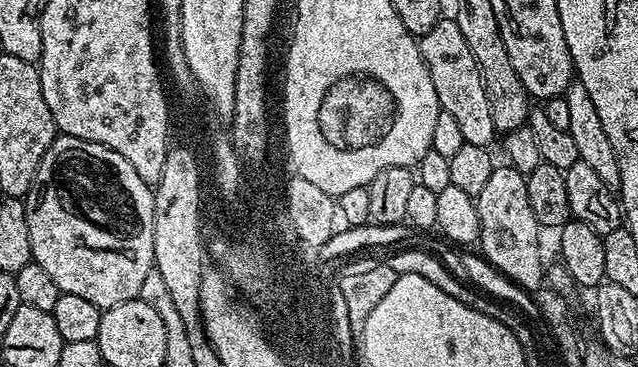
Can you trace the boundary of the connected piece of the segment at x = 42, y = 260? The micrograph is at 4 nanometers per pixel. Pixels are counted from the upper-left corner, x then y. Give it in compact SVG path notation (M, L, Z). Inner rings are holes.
M65 135L55 136L52 147L40 159L40 167L36 167L36 179L32 179L32 187L26 192L24 198L26 202L26 214L28 215L28 236L32 239L32 255L34 262L44 271L48 271L48 276L55 281L59 293L68 295L81 295L88 299L88 303L96 303L98 309L111 309L116 307L116 303L133 301L138 297L140 287L144 287L144 279L154 269L154 190L151 185L144 183L140 175L136 175L136 167L124 159L124 155L116 155L108 147L100 143L92 143L88 139L76 139Z

